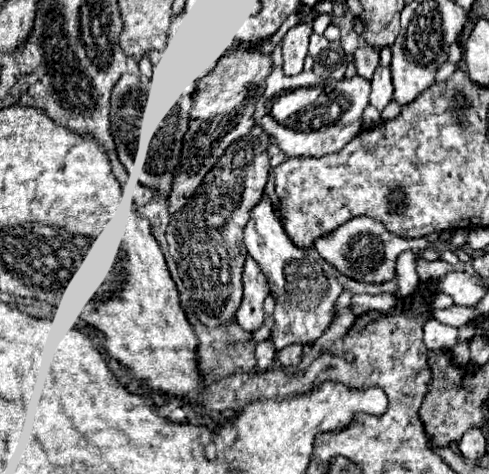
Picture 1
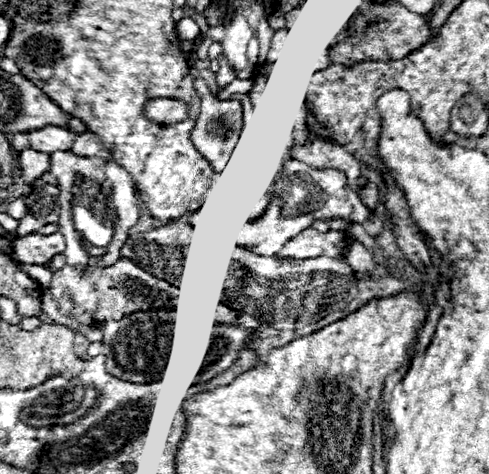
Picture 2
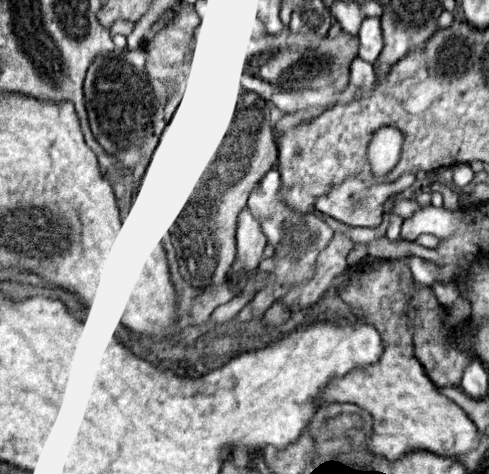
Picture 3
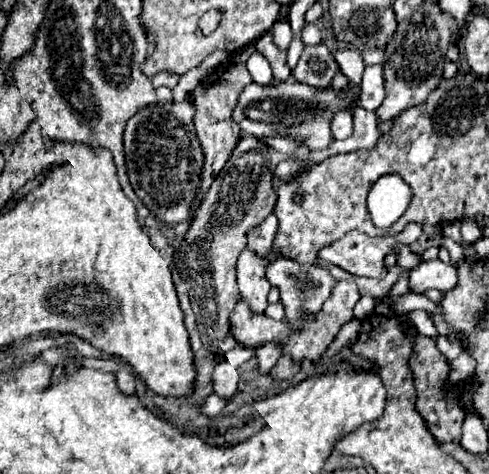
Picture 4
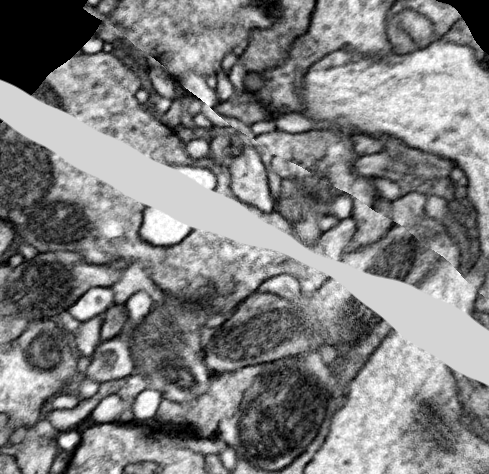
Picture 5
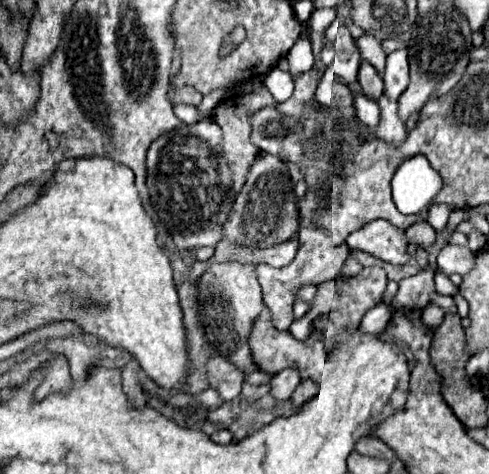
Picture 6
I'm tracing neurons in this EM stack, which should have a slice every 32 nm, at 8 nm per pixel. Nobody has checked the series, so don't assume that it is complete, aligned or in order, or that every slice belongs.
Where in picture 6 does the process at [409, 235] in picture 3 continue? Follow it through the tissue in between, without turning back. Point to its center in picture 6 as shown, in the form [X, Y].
[452, 260]

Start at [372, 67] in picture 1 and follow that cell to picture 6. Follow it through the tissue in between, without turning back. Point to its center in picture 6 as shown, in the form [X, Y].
[370, 51]

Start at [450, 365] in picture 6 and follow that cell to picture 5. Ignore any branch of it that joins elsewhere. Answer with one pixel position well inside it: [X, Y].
[268, 49]

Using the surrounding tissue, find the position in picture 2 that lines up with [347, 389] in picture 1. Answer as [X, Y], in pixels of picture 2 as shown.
[386, 130]

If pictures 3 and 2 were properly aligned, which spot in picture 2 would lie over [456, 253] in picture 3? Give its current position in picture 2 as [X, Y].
[261, 19]

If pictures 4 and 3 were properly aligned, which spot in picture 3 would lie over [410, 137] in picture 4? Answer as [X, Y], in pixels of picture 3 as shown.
[407, 87]

